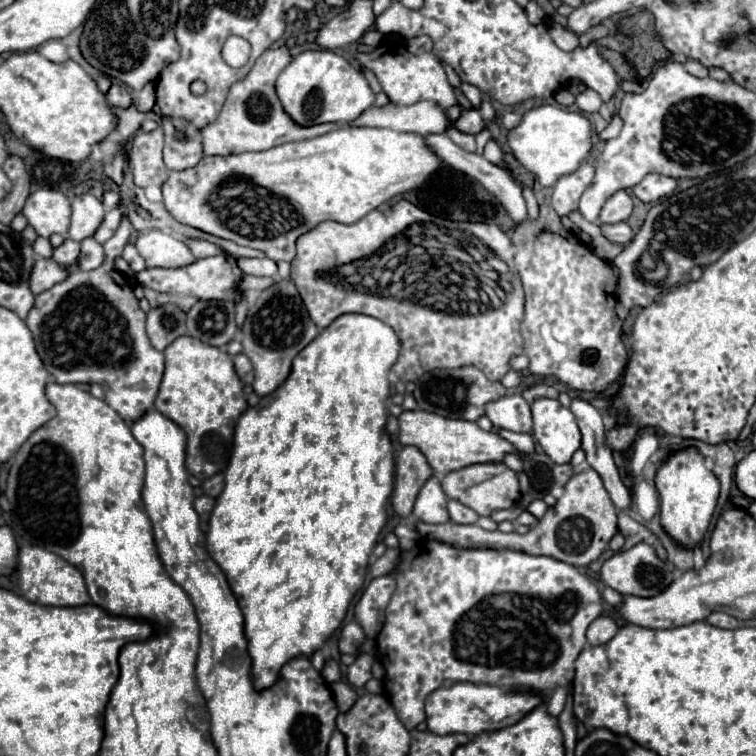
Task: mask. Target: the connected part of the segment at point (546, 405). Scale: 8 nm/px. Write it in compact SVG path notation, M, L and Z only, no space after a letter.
M535 398L531 404L533 436L549 458L557 464L567 464L573 452L581 446L581 432L575 416L559 400Z

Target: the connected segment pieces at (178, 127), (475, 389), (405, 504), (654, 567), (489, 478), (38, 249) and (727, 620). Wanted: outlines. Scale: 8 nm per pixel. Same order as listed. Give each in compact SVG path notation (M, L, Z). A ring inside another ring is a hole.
M163 118L165 130L163 160L169 170L185 170L195 166L205 154L201 144L201 130L185 118Z
M463 366L457 370L431 370L417 380L413 390L413 398L417 406L427 412L435 412L447 418L463 418L463 420L479 420L485 414L485 404L499 400L507 394L507 388L501 382L491 382L485 374L475 366Z
M405 446L399 452L396 468L391 504L399 516L409 516L421 486L433 476L433 468L427 464L423 452L415 446Z
M639 542L637 546L623 550L617 556L609 558L601 568L601 580L607 586L611 586L613 590L621 592L623 596L635 594L635 596L649 598L649 596L657 596L659 592L663 592L673 582L673 574L671 574L671 566L667 562L659 560L655 550L649 544Z
M473 464L455 472L449 472L443 476L441 486L445 494L453 500L459 500L461 504L475 510L479 516L489 516L495 510L511 508L519 500L519 478L517 472L507 468L505 464Z
M37 236L35 244L33 244L33 250L35 250L35 254L39 254L43 258L51 258L51 254L53 254L51 242L47 238L41 238L41 236Z
M713 612L707 618L707 622L713 624L713 626L717 626L717 628L739 628L741 626L741 622L737 618L733 618L733 616L725 614L725 612Z

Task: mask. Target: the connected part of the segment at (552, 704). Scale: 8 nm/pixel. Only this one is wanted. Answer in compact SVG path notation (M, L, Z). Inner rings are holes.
M557 688L549 696L549 714L559 716L561 710L563 710L563 706L565 706L565 700L567 700L567 688Z

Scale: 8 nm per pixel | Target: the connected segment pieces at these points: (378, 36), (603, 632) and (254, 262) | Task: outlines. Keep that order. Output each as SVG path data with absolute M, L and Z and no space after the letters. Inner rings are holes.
M373 28L373 30L369 30L369 32L365 32L365 34L363 34L361 42L372 47L378 47L384 42L384 35L381 34L379 30L375 30L375 28Z
M599 616L595 618L589 628L587 628L587 642L591 646L599 646L599 644L607 644L615 634L617 634L619 626L613 618L609 616Z
M235 258L235 260L237 260L237 266L241 268L243 274L277 278L277 264L269 258Z

